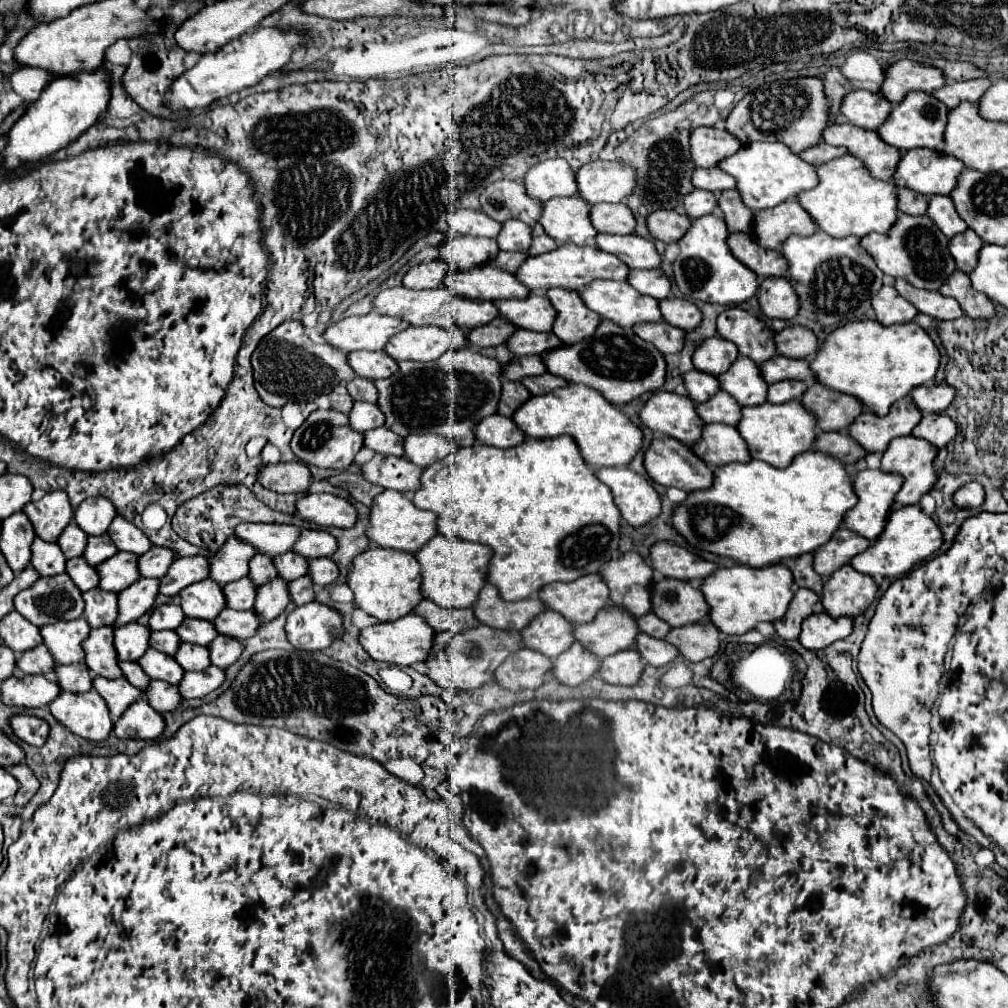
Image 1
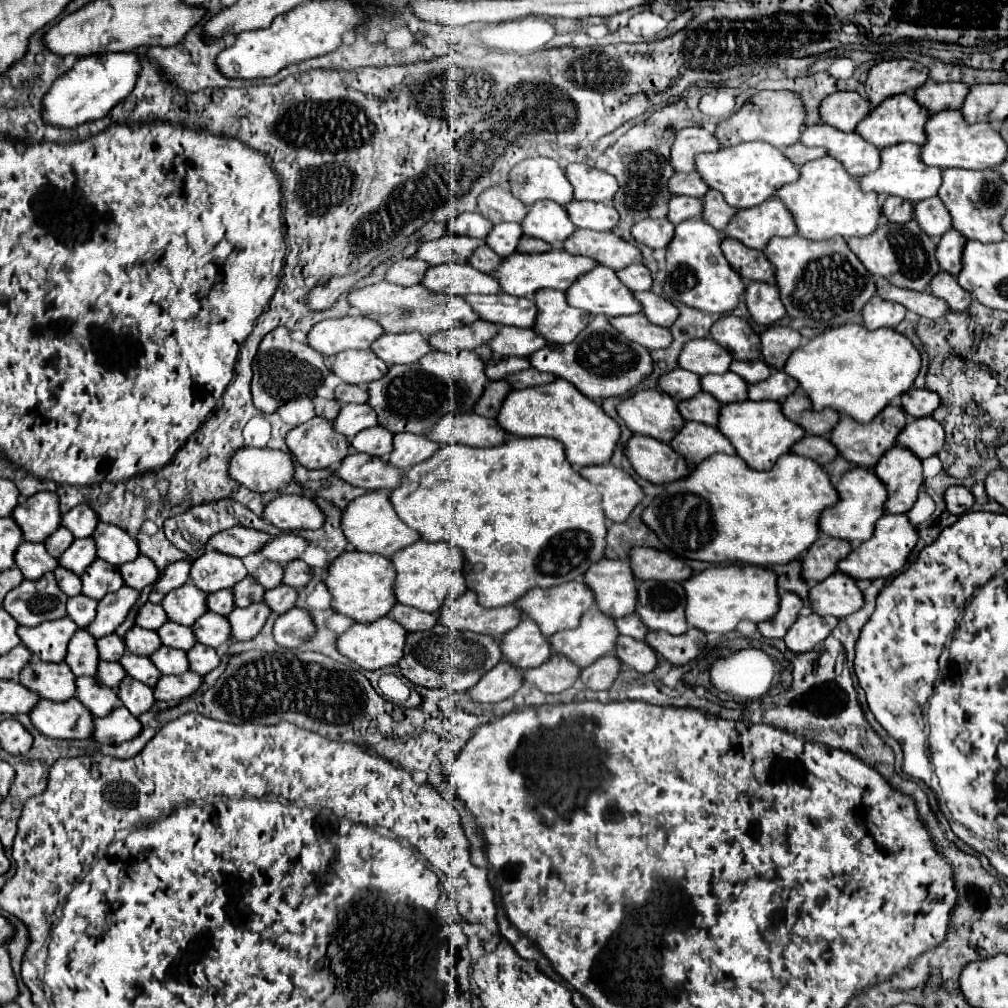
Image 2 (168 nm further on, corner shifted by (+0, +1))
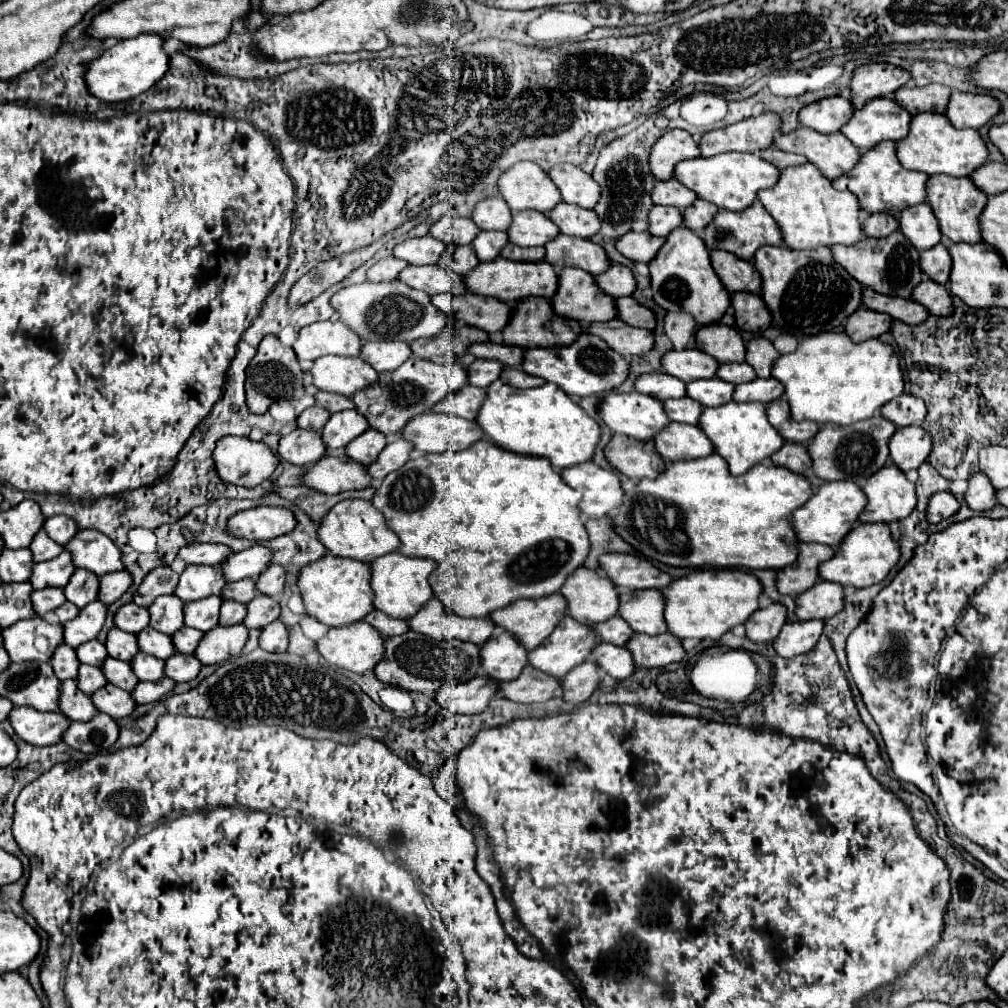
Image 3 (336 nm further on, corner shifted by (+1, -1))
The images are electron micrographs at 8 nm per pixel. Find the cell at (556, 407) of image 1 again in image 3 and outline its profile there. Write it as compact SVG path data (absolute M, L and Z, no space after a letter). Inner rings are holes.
M495 380L487 388L485 402L477 414L477 424L495 446L523 456L547 458L557 470L589 462L601 434L599 424L565 396L557 384L519 390Z

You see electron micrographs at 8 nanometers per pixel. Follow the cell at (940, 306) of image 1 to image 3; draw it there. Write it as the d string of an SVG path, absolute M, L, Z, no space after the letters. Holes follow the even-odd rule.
M863 288L863 306L871 308L875 312L885 312L893 320L901 320L905 324L921 324L927 320L925 308L913 300L901 300L897 296L881 296L873 292L871 288Z

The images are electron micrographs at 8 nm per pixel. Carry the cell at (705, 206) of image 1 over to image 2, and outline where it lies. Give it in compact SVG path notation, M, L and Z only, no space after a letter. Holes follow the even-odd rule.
M674 196L668 204L668 220L674 224L680 224L690 218L700 218L702 216L702 200L692 198L692 196Z

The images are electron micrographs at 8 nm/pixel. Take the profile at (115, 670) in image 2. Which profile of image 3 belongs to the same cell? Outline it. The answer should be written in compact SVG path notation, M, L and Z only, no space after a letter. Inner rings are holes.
M79 664L79 674L77 674L77 688L91 696L97 688L105 686L105 678L101 676L101 670L97 666L89 666L89 664Z

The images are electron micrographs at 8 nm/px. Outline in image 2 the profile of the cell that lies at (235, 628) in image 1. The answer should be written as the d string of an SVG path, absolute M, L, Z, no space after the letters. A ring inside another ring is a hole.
M206 612L202 618L198 618L198 622L194 622L192 628L194 628L198 642L212 646L212 648L228 644L232 636L228 618L220 614L212 614L212 612Z

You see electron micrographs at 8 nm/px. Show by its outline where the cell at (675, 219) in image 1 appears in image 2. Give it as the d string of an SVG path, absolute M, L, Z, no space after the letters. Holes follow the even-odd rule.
M646 218L632 228L632 236L650 248L666 248L674 238L674 224L668 218Z

